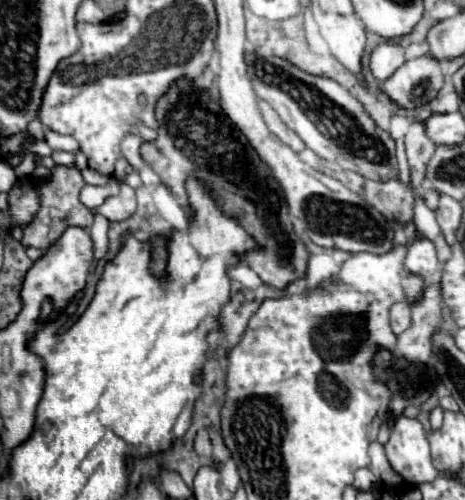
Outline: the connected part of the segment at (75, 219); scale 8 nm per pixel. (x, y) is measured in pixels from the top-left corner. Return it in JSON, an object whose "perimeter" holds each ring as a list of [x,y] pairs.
{"perimeter":[[[56,166],[52,170],[52,178],[46,182],[38,182],[38,194],[42,200],[42,208],[36,214],[36,218],[24,228],[24,236],[22,236],[22,246],[34,246],[40,250],[46,250],[50,244],[54,244],[58,240],[58,236],[68,228],[68,226],[82,226],[82,228],[90,228],[94,214],[80,204],[78,194],[80,188],[84,186],[84,178],[76,168],[68,168],[68,166]]]}

